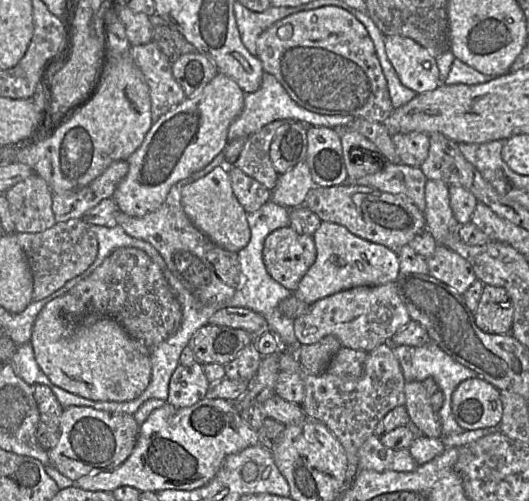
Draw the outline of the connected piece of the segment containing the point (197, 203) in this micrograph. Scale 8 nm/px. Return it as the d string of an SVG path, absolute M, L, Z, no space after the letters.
M228 166L215 167L206 176L183 186L181 191L183 209L190 221L217 246L238 253L250 240L247 213L235 197Z

